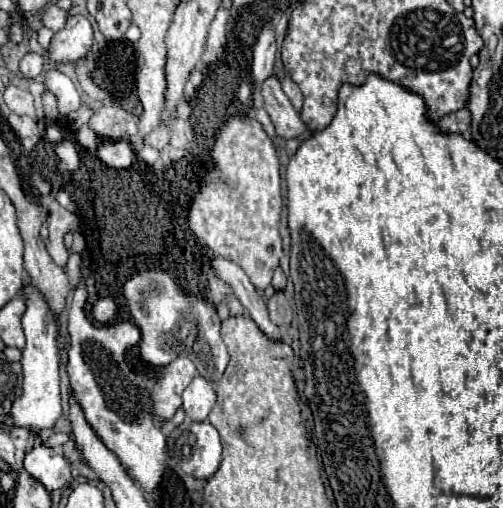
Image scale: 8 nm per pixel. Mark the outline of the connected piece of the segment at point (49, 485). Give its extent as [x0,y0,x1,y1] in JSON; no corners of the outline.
[25,446,71,492]

